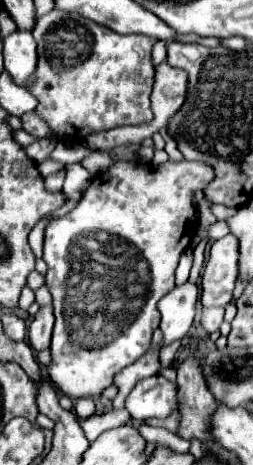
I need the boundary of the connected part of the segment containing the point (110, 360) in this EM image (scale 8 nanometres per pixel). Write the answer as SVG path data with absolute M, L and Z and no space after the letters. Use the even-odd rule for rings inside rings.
M124 146L124 148L114 148L110 150L116 158L120 158L110 170L106 170L101 176L94 177L88 190L84 192L82 200L62 218L54 218L48 226L46 226L46 234L44 234L44 262L48 264L48 274L46 274L46 286L54 298L54 316L56 316L56 324L54 324L54 334L52 334L52 366L48 366L48 378L66 394L72 398L94 398L100 396L104 388L108 388L112 384L112 378L116 372L120 372L122 368L126 368L128 364L136 362L150 346L152 340L152 332L158 328L160 324L160 312L158 312L158 300L168 294L174 288L174 272L180 260L180 254L188 248L188 244L192 242L194 236L194 224L196 224L196 210L194 210L194 202L192 202L192 192L196 188L206 188L206 184L212 180L212 168L208 164L202 162L166 162L160 168L154 168L152 164L138 164L136 162L136 150L140 146Z

